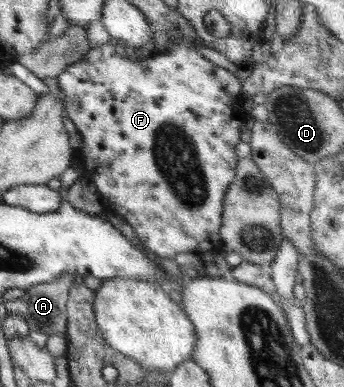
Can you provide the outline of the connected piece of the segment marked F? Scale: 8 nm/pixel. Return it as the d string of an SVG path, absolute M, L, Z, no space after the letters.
M169 30L172 45L164 52L157 52L147 60L132 61L131 58L122 57L115 50L115 46L109 41L97 48L90 50L77 63L72 63L67 69L58 75L58 87L62 93L64 108L69 119L83 137L83 147L80 148L83 155L81 164L84 175L92 179L96 190L106 206L107 212L121 215L133 228L139 241L143 243L144 251L157 260L169 262L177 254L191 252L203 254L206 251L215 252L215 248L222 246L220 230L223 215L223 200L229 185L236 176L238 157L235 154L235 145L240 142L243 134L244 121L246 120L245 109L242 107L242 83L235 74L225 70L213 62L207 60L198 49L200 42L189 36L183 36L177 30Z

